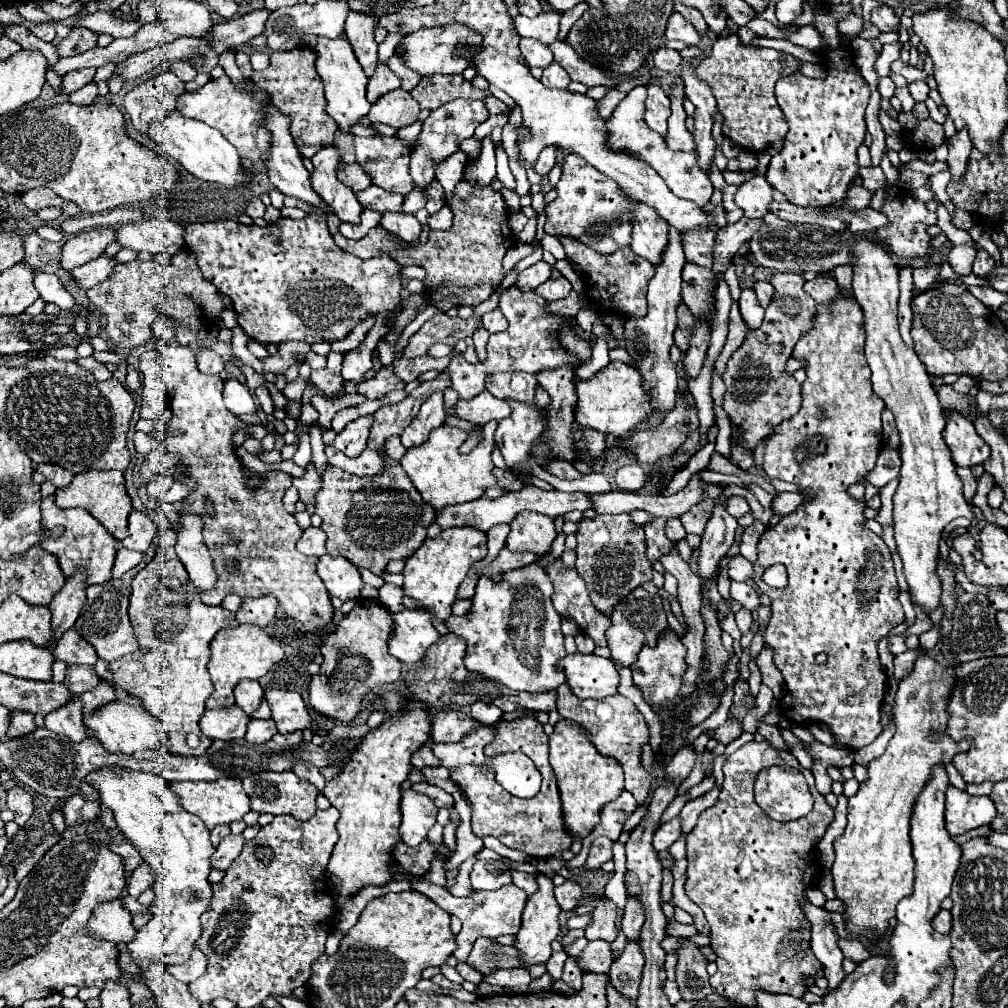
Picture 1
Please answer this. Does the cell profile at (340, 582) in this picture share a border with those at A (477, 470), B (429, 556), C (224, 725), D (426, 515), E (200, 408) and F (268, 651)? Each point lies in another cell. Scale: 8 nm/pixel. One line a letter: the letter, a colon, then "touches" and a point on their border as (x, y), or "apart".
A: apart
B: apart
C: apart
D: touches (343, 557)
E: touches (321, 579)
F: apart

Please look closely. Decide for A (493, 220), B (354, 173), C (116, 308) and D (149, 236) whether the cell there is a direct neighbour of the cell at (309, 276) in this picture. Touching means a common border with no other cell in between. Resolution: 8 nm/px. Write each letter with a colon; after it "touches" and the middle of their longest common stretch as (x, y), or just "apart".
A: touches (363, 257)
B: apart
C: touches (201, 271)
D: touches (183, 235)

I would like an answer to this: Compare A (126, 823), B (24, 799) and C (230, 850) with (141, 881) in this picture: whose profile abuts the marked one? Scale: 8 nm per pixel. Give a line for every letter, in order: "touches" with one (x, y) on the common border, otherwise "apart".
A: touches (154, 871)
B: apart
C: apart

